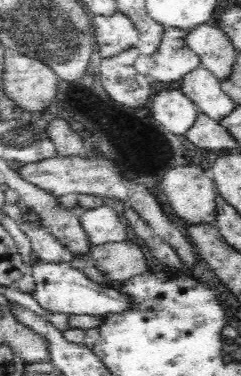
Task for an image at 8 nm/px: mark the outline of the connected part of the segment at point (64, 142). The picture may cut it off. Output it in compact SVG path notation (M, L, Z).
M53 119L44 131L46 136L55 143L57 156L81 156L81 152L85 152L83 138L64 119Z

